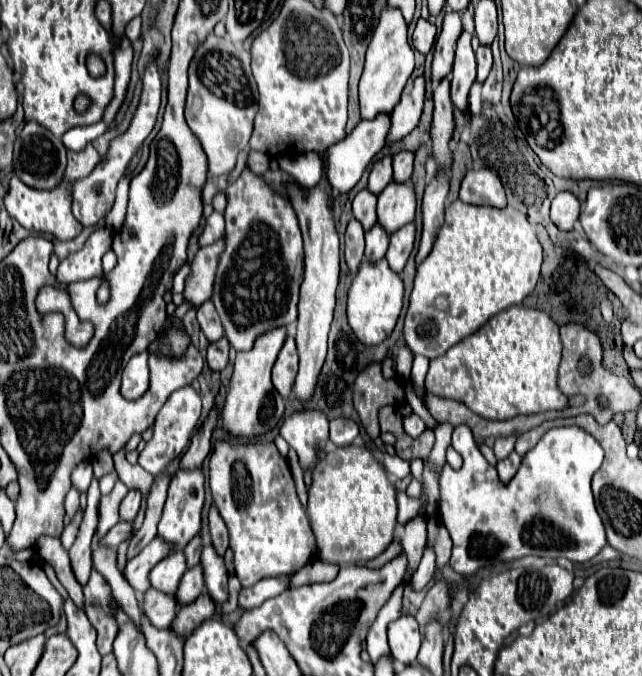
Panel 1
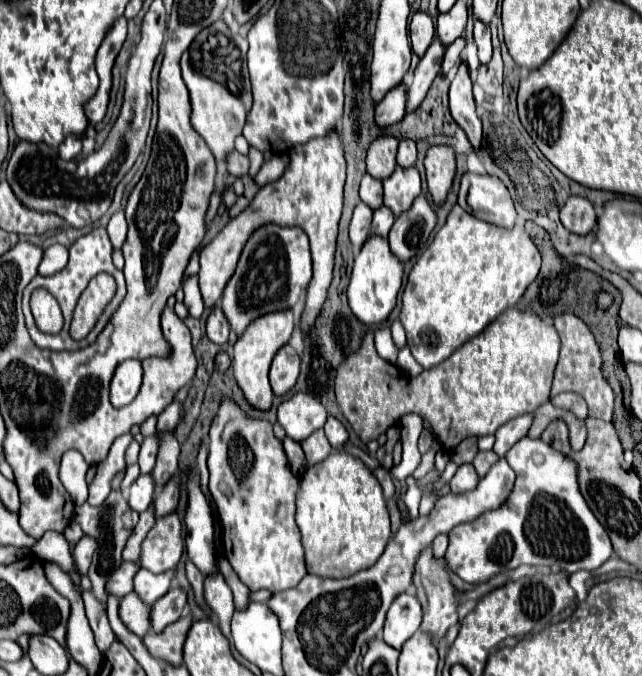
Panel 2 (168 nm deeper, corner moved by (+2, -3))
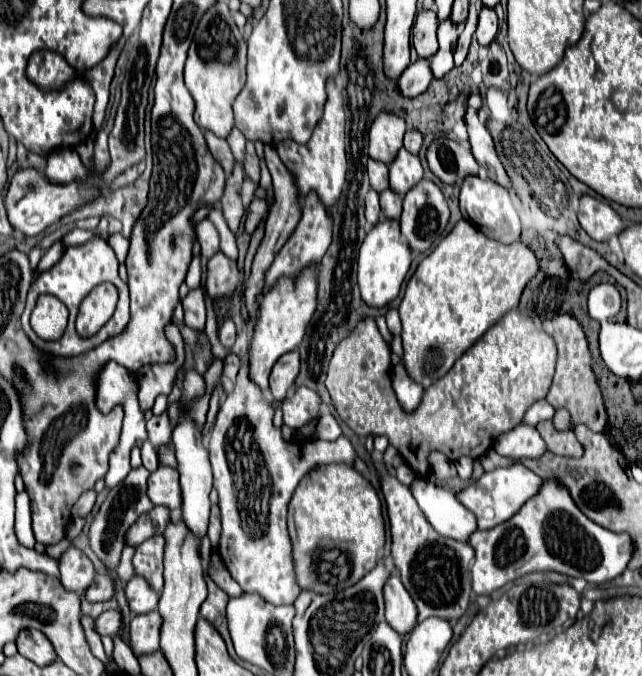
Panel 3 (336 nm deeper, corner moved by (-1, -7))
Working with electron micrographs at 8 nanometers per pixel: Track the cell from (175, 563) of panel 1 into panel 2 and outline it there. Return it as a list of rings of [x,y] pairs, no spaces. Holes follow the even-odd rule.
[[[140,570],[134,576],[134,592],[142,596],[146,604],[154,604],[158,598],[162,598],[170,590],[170,582],[174,578],[174,570],[162,572],[162,574],[152,574],[150,570]]]

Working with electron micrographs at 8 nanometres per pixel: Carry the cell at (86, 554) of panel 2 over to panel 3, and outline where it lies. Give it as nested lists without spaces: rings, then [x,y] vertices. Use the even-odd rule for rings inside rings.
[[[69,546],[59,558],[59,582],[63,584],[63,588],[81,594],[93,582],[93,578],[95,568],[91,560],[75,546]]]

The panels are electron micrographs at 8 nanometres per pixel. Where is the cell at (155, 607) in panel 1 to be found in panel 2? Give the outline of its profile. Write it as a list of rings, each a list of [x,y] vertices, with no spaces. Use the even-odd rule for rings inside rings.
[[[130,592],[128,596],[122,598],[122,608],[120,608],[122,622],[140,638],[144,638],[146,632],[150,632],[150,626],[152,626],[150,608],[152,606],[144,604],[144,600],[136,592]]]

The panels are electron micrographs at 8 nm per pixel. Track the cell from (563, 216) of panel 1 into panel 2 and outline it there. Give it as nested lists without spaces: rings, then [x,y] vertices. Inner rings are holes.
[[[570,196],[560,208],[560,222],[568,232],[588,234],[596,226],[594,206],[580,196]]]

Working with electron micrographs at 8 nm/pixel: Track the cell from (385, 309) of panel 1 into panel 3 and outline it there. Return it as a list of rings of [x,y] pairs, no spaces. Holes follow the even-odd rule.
[[[383,218],[367,232],[367,236],[361,244],[361,250],[359,250],[357,266],[359,266],[361,296],[369,306],[381,308],[381,306],[389,304],[399,294],[399,288],[401,288],[401,284],[407,276],[407,270],[411,266],[411,248],[399,232],[399,220]]]

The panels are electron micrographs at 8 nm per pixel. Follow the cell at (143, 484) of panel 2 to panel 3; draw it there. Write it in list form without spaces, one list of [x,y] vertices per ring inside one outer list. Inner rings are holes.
[[[159,466],[155,472],[151,472],[147,492],[155,506],[165,506],[169,510],[181,508],[181,486],[177,468]]]

